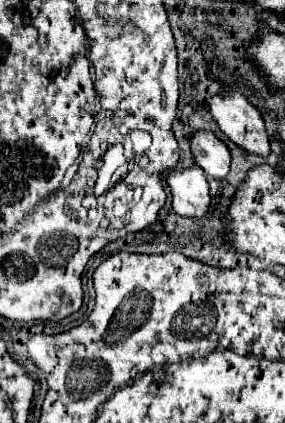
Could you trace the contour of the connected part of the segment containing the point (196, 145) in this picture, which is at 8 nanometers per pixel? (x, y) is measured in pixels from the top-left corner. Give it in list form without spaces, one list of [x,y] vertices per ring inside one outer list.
[[[196,131],[190,137],[190,149],[194,161],[204,169],[206,175],[214,179],[224,179],[230,171],[230,151],[210,131]]]

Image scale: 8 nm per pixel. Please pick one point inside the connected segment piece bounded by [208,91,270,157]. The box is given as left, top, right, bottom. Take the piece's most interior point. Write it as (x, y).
(242, 122)

